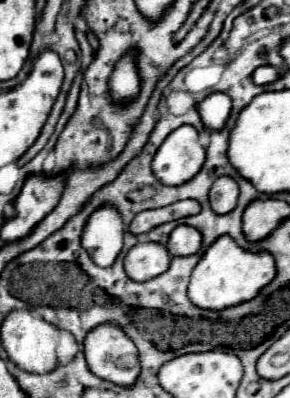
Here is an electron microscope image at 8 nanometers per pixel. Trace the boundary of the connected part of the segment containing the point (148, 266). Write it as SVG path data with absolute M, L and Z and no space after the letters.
M139 243L125 255L125 271L133 281L149 281L169 269L171 255L161 243Z

